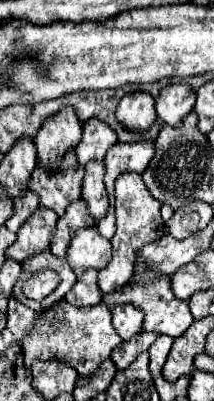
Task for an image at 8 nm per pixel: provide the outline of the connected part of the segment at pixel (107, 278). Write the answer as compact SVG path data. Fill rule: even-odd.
M126 172L116 178L116 234L112 236L112 258L106 268L98 274L98 286L104 294L116 292L122 286L128 284L134 270L134 252L150 242L156 242L166 234L166 224L160 216L162 204L152 198L152 194L146 190L146 184L142 182L140 174Z

